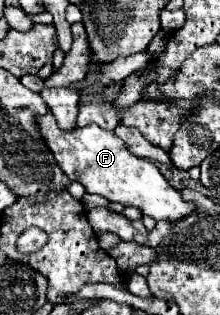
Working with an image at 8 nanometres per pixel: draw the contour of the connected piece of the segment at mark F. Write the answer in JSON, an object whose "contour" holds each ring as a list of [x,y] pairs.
{"contour":[[[52,112],[38,116],[36,124],[62,172],[70,180],[78,180],[86,188],[86,192],[100,194],[110,202],[120,202],[124,206],[136,206],[142,210],[142,214],[152,216],[154,220],[180,220],[194,210],[194,204],[182,200],[180,192],[168,184],[168,180],[162,176],[154,162],[134,156],[114,132],[102,130],[96,124],[60,130]]]}

